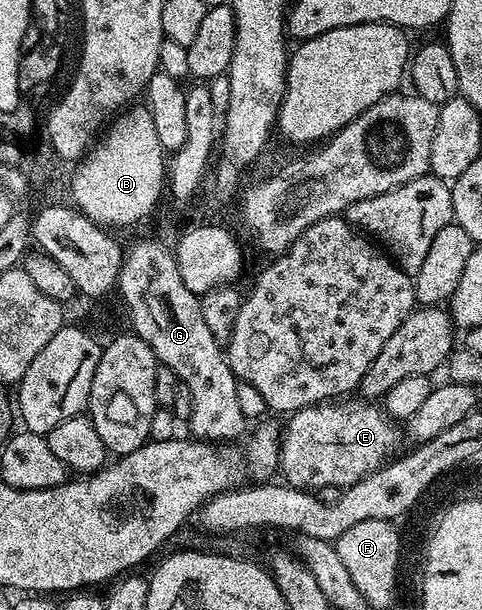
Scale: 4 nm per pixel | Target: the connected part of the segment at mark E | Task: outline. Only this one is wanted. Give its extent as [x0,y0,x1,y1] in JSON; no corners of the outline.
[279,400,403,491]

